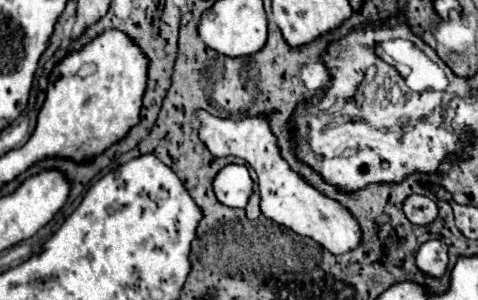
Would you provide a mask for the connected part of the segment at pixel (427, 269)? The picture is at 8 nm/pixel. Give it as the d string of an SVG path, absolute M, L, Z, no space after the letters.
M430 240L422 244L416 254L416 264L424 274L442 276L448 264L448 246L440 240Z

